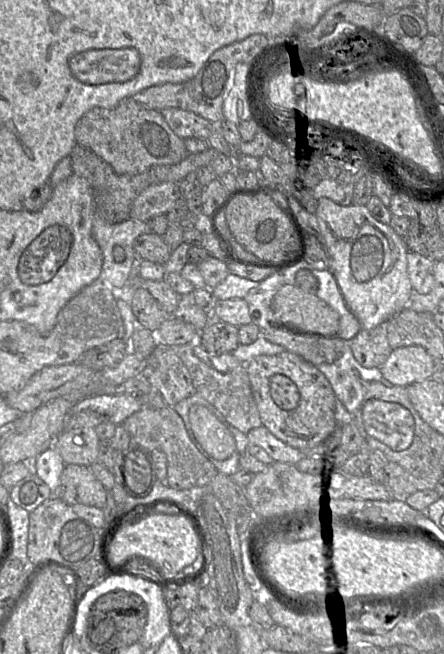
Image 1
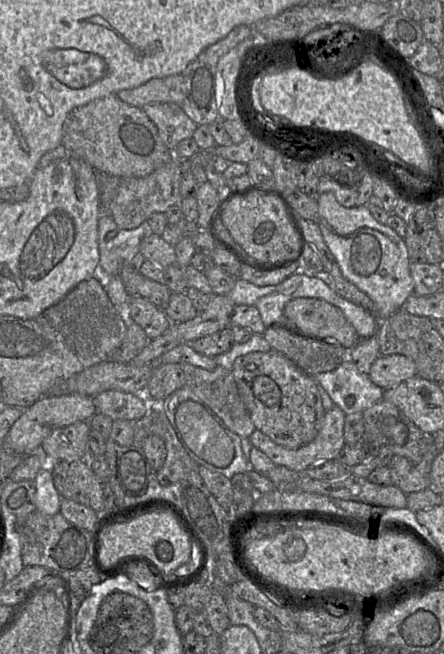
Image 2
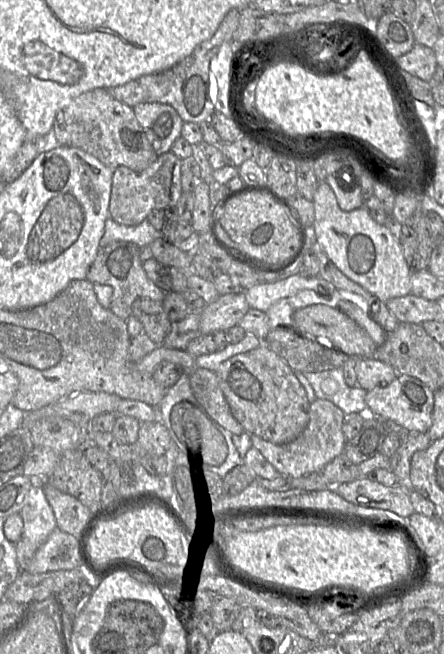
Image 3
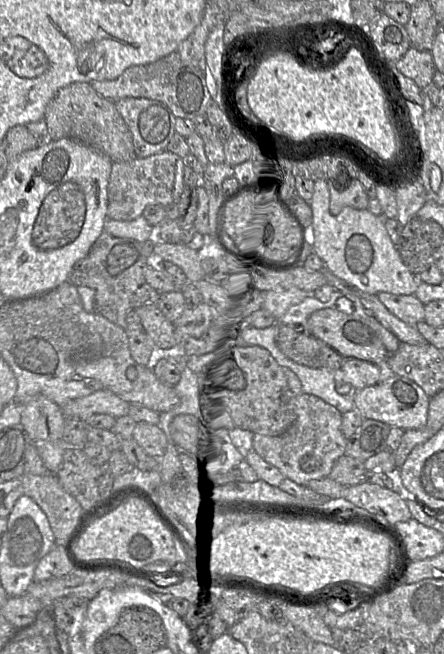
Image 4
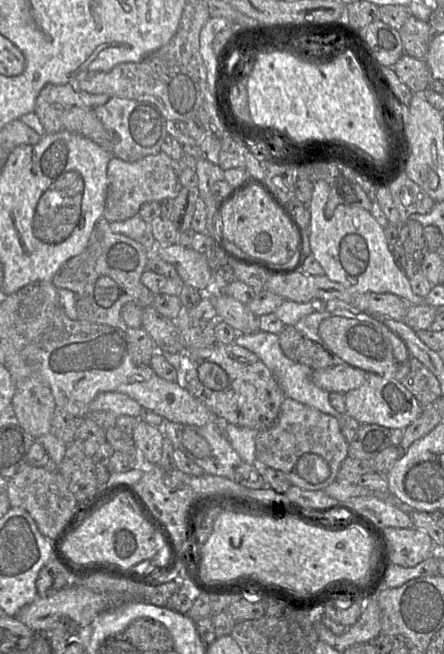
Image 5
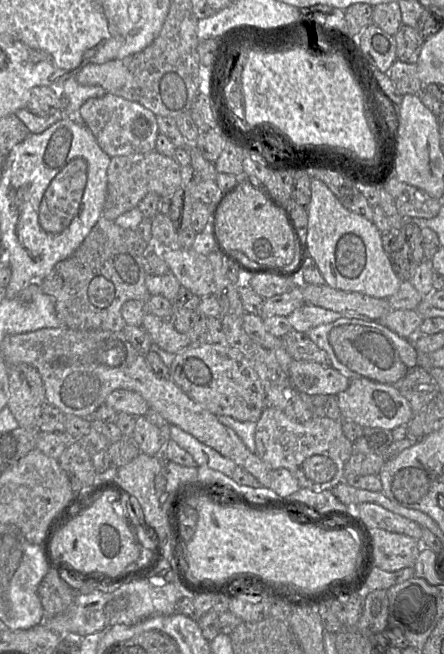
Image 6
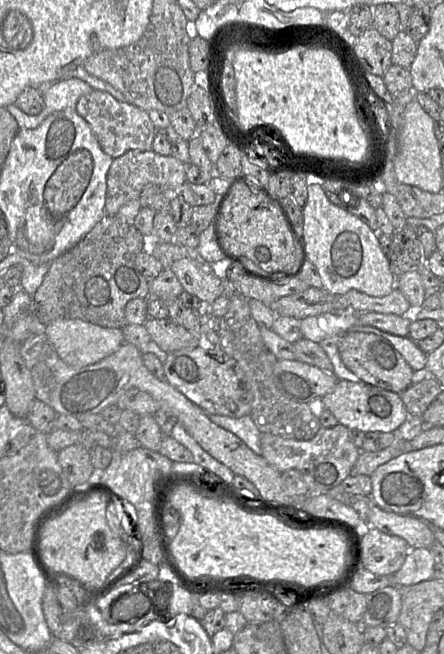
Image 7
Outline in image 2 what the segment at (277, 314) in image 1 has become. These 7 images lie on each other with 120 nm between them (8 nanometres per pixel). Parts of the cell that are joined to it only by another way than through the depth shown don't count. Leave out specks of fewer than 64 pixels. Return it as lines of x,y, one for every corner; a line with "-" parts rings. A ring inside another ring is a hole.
292,299
286,304
284,315
305,332
334,337
347,349
361,339
342,311
323,299

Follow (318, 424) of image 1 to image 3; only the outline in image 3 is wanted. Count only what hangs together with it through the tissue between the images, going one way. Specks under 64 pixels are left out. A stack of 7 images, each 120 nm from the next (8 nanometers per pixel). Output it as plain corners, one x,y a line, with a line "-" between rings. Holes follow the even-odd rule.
264,341
260,347
225,360
218,368
219,382
231,412
246,433
257,435
274,444
295,440
309,422
310,402
303,385
287,362
272,351

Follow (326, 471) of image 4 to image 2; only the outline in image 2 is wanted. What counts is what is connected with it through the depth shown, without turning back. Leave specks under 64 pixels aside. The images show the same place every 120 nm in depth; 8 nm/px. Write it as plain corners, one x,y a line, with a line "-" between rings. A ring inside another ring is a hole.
335,405
332,409
325,412
321,427
316,437
308,444
297,448
290,449
283,447
272,441
267,435
258,429
249,437
254,447
265,453
277,466
285,466
295,472
304,472
308,467
321,461
337,459
342,448
345,445
344,440
344,421
346,414

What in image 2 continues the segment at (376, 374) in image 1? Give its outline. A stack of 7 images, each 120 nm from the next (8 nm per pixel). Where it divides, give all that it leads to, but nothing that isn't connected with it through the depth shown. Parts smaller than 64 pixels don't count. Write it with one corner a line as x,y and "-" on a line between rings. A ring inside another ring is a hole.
349,358
331,372
311,376
346,415
363,412
383,399
384,389
375,385
368,374
361,373

